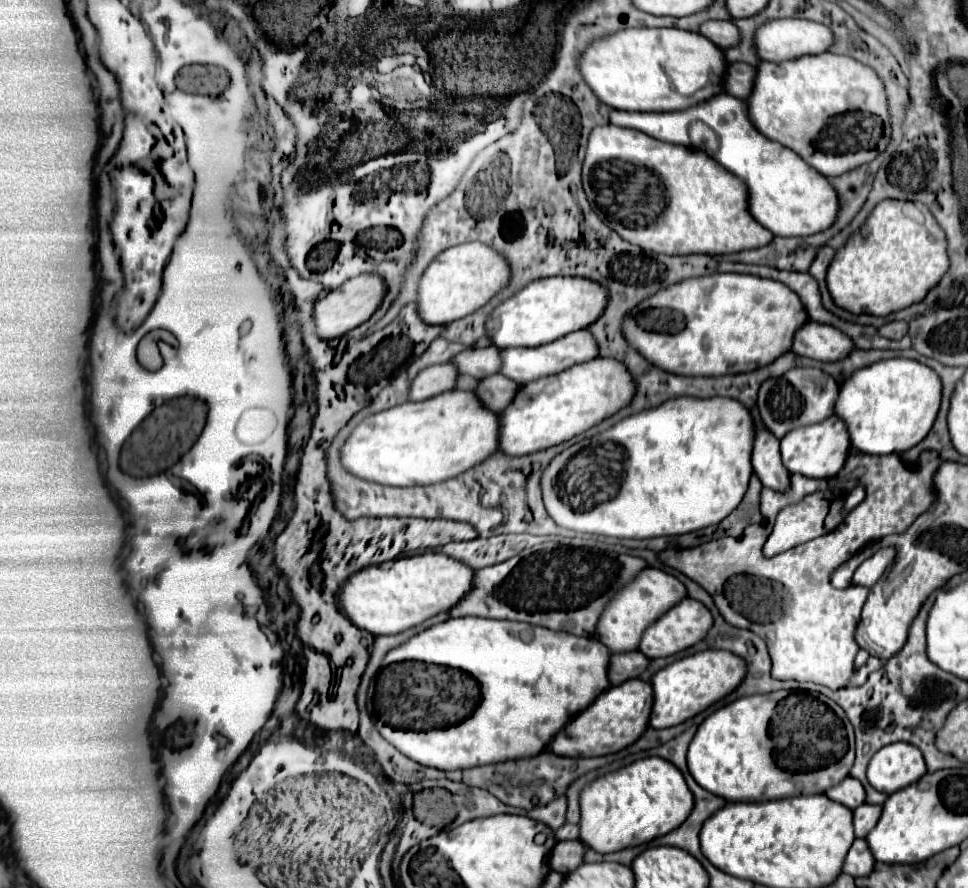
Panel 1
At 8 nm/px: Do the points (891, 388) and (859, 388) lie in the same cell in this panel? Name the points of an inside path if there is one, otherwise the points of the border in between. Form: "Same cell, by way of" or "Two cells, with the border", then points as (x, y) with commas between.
Same cell, by way of (863, 382)

